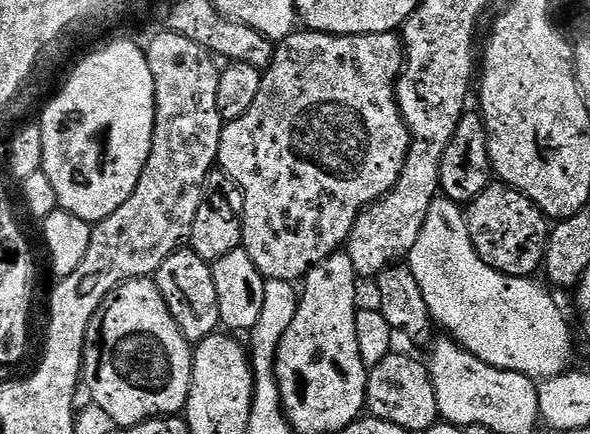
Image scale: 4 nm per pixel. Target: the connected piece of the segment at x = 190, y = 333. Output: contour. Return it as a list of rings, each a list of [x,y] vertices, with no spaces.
[[[184,246],[169,254],[165,262],[161,262],[153,279],[161,298],[165,298],[165,306],[169,306],[169,314],[173,314],[173,322],[177,322],[187,341],[198,342],[206,336],[216,335],[221,321],[217,306],[217,286],[213,286],[213,274],[208,261],[202,260],[190,246]]]

